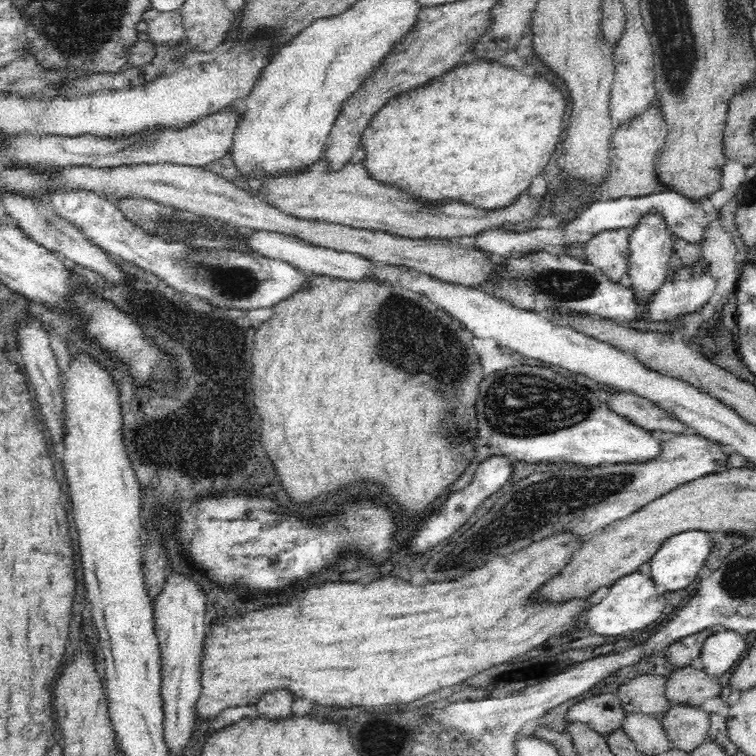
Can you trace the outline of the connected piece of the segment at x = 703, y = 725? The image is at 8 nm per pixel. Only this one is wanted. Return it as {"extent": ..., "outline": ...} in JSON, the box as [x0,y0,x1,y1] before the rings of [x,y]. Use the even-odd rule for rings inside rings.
{"extent":[660,704,712,754],"outline":[[[674,704],[660,719],[674,749],[690,754],[710,738],[712,718],[703,709]]]}

